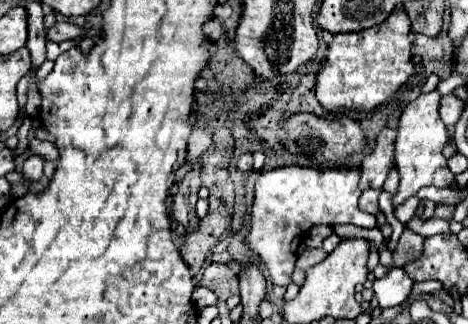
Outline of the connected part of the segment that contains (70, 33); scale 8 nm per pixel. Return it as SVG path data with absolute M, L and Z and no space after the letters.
M56 22L52 28L46 30L46 38L52 42L64 42L64 40L78 40L84 36L84 28L70 24L70 22Z

